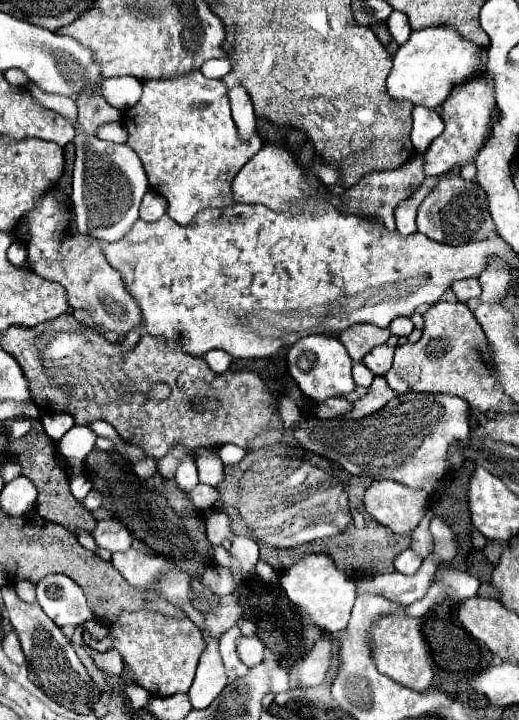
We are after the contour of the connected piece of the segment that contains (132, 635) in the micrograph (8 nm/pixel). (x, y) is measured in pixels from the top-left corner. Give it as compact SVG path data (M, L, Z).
M126 612L116 624L110 624L110 634L98 644L104 652L106 648L116 648L124 662L136 676L136 682L146 688L152 696L172 696L178 692L188 692L198 658L202 654L202 634L188 618L168 618L158 612Z

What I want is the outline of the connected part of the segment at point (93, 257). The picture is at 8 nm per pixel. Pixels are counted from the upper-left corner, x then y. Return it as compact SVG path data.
M50 188L46 194L42 194L36 206L24 214L18 224L28 228L24 234L24 246L28 250L26 262L30 270L44 280L56 280L62 284L68 292L70 306L86 310L92 316L96 328L104 332L128 334L140 322L142 312L138 310L134 298L130 298L118 270L106 262L100 242L86 234L78 234L74 226L72 200L62 194L62 190Z

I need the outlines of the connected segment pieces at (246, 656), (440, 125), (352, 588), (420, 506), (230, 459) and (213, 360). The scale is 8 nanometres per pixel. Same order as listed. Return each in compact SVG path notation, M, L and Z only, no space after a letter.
M242 636L236 642L236 650L240 660L246 666L256 666L262 660L262 652L264 652L264 644L256 638L256 636Z
M414 106L412 110L414 126L412 126L412 144L416 152L426 152L436 136L444 130L444 122L436 110L426 110L424 106Z
M326 554L304 556L298 564L286 570L286 574L280 578L280 584L286 590L288 598L294 604L302 606L312 618L312 622L318 624L322 630L334 634L346 628L350 620L350 610L356 600L356 584L353 578L346 576L342 570L336 568L330 556Z
M374 480L364 495L366 512L398 536L406 536L424 518L428 494L393 480Z
M224 444L218 448L218 456L224 464L238 464L244 458L244 454L246 454L246 450L240 446L234 446L234 444Z
M210 350L210 352L204 356L204 360L208 362L208 366L210 366L216 374L222 374L222 372L228 370L228 366L230 366L230 362L232 362L232 356L226 354L226 352L222 352L222 350Z

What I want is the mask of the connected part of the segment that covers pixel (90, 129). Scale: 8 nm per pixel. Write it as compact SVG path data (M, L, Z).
M80 94L76 100L78 120L86 134L96 134L96 128L104 122L120 120L120 110L112 108L100 94Z

